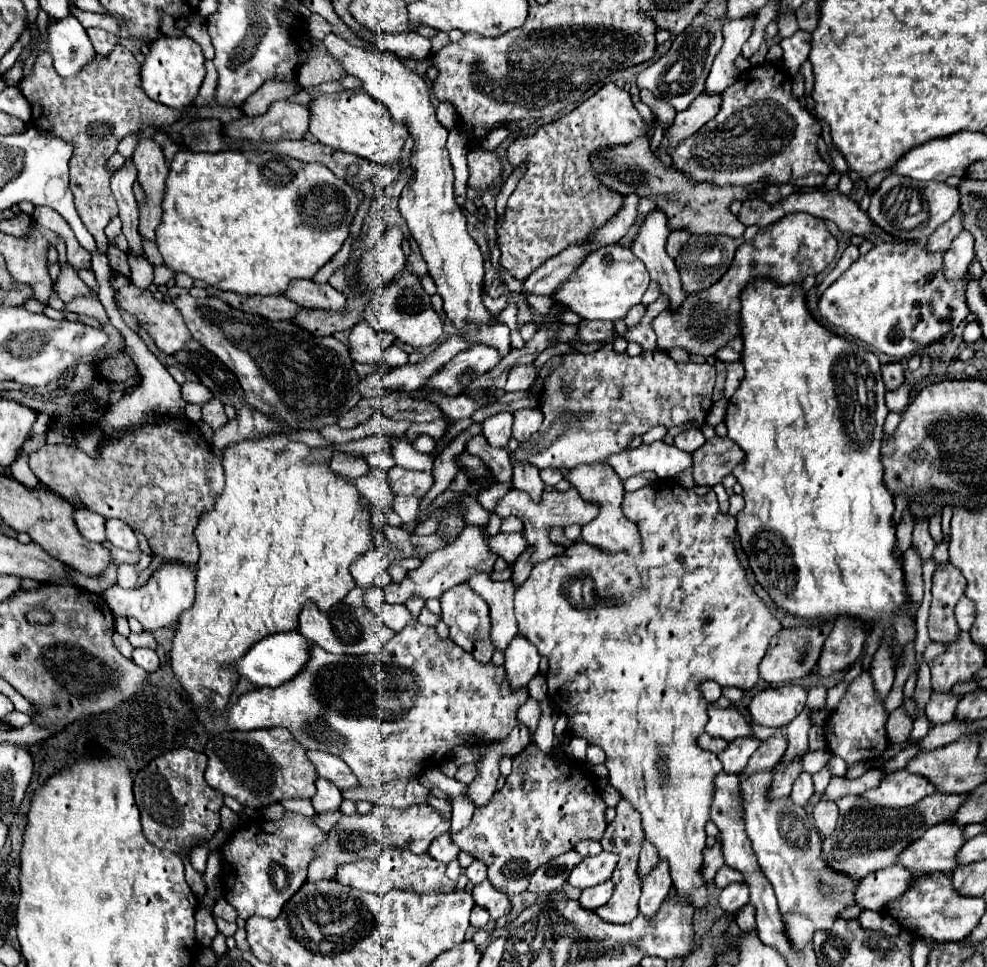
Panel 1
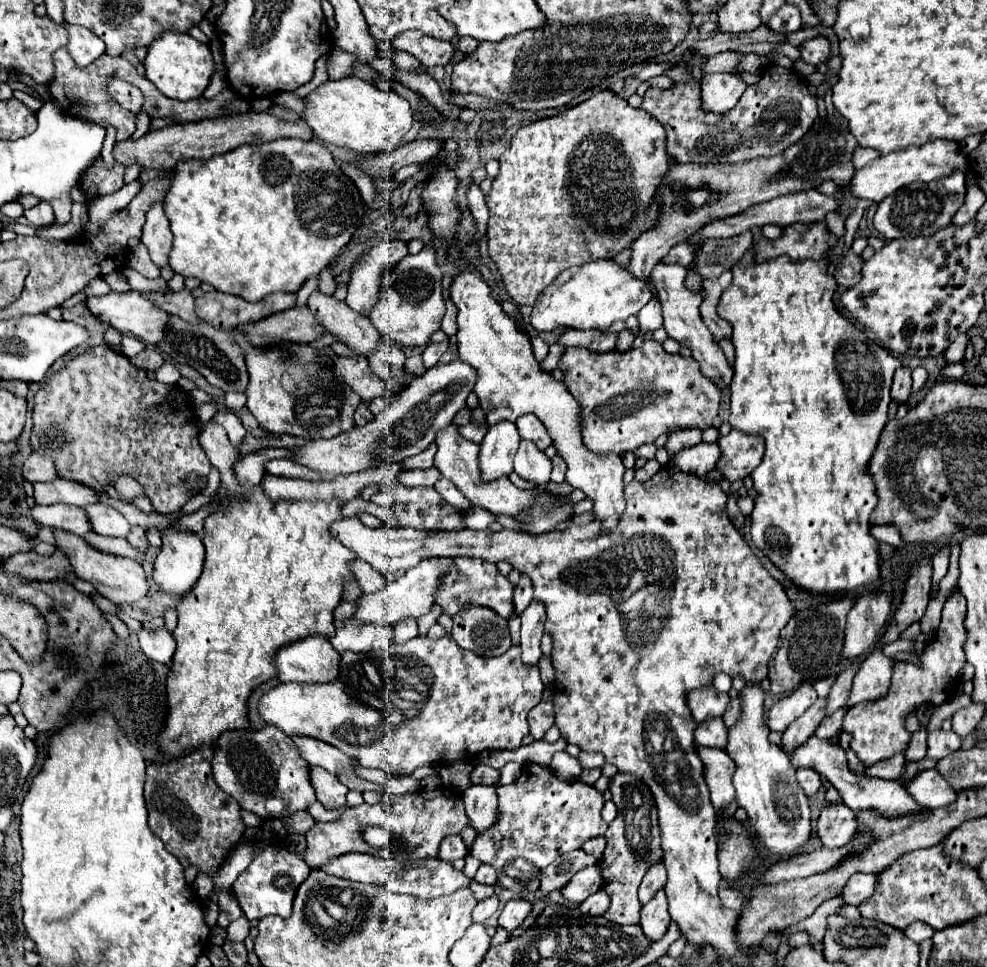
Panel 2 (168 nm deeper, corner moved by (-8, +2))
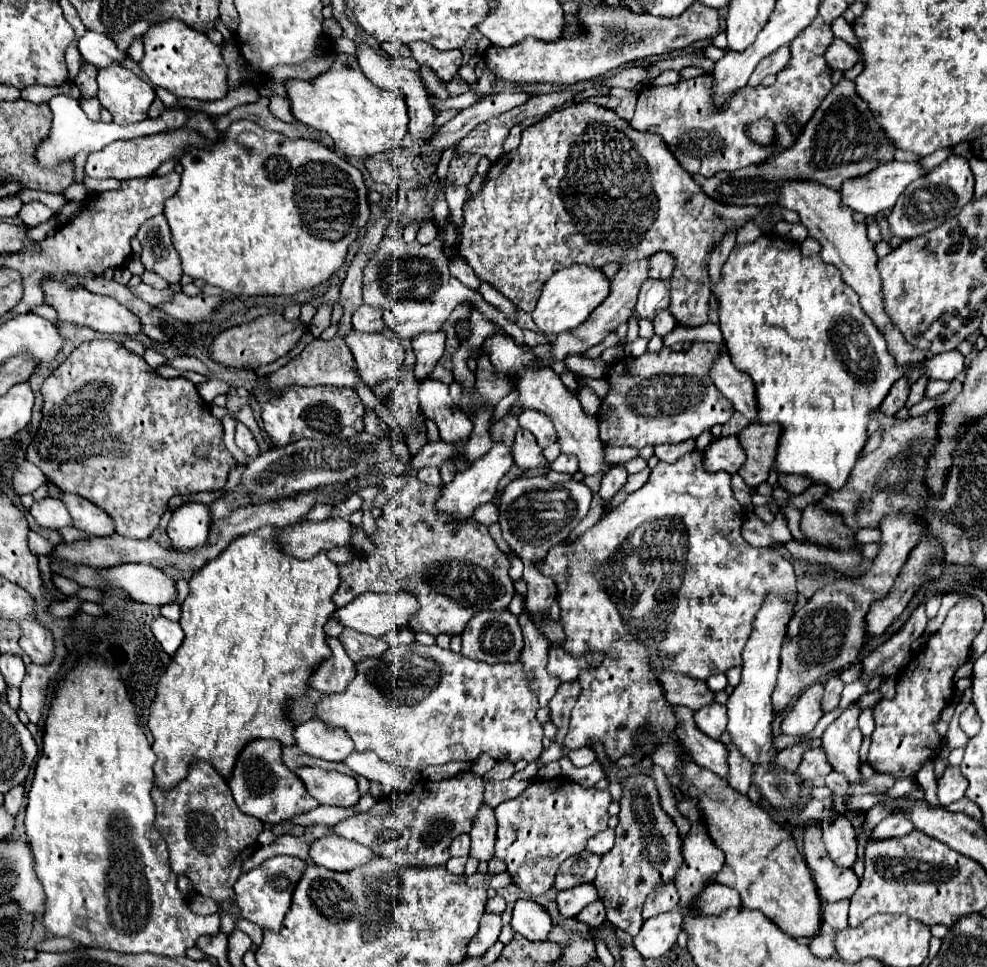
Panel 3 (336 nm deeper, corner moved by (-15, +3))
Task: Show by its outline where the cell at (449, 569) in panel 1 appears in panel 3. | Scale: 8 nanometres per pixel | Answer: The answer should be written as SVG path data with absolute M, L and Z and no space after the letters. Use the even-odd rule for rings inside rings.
M366 592L366 594L360 594L358 598L354 598L350 604L338 608L332 614L332 618L336 618L348 630L356 630L356 632L378 638L378 636L386 636L388 632L392 632L398 626L408 624L408 618L412 614L416 614L416 610L418 610L418 600L408 592L398 592L398 594Z

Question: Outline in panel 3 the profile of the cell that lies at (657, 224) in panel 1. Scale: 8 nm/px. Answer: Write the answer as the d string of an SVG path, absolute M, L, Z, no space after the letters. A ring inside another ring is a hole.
M726 352L716 358L710 374L716 388L734 404L736 412L756 422L756 386L752 386L752 378L744 372L740 374Z

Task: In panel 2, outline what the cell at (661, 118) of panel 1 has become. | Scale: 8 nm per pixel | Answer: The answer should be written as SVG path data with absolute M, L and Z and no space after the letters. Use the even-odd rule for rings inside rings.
M767 65L759 75L759 83L749 85L739 103L727 113L717 115L701 111L699 83L685 83L669 89L649 87L641 107L663 123L667 131L667 153L677 163L741 163L779 155L789 145L803 139L815 123L817 99L793 69Z

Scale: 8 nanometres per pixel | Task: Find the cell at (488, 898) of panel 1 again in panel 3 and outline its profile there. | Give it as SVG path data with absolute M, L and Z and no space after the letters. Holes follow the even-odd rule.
M518 900L512 914L512 930L528 938L530 942L544 942L552 930L552 920L548 912L536 902Z

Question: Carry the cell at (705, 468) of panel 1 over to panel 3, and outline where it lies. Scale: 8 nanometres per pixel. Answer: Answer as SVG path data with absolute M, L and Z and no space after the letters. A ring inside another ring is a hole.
M750 424L740 432L740 442L748 454L740 476L748 488L756 488L766 482L770 468L776 460L776 446L780 440L780 426L772 424Z

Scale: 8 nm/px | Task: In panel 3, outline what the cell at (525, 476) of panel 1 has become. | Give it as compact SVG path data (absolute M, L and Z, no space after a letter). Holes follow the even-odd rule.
M518 428L516 434L514 434L512 458L520 468L536 468L536 466L546 464L546 460L542 456L542 450L536 444L536 438L532 436L532 432L528 432L524 428Z

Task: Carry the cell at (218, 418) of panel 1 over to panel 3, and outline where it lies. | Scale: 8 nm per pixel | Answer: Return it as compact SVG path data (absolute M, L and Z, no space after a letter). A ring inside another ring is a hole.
M242 422L236 424L236 446L238 446L246 456L250 456L250 458L254 458L254 456L260 454L258 444L256 444L252 432L250 432Z

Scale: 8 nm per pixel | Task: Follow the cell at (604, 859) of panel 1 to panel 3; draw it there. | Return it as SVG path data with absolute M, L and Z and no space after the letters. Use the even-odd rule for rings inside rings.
M594 884L588 886L576 886L572 890L562 890L556 896L556 904L558 904L558 912L564 918L572 918L576 916L584 906L588 906L590 902L594 902L596 896L596 888Z

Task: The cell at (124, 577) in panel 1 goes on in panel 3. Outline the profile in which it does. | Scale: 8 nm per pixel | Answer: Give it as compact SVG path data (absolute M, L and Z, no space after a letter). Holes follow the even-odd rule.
M90 340L80 344L42 384L44 418L26 450L26 460L36 464L48 482L60 490L80 494L98 504L114 520L114 530L126 538L150 538L158 528L168 500L176 494L218 490L228 474L240 466L222 442L222 422L210 412L196 386L184 376L162 378L144 358L114 340Z

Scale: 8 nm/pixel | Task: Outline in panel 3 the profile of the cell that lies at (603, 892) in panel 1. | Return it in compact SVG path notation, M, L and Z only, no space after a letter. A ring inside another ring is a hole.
M596 900L596 902L592 902L592 904L588 904L578 916L576 916L580 922L584 922L586 926L590 926L590 928L596 928L596 926L600 926L600 924L604 924L604 920L606 920L606 910L604 910L604 904L600 902L600 900Z

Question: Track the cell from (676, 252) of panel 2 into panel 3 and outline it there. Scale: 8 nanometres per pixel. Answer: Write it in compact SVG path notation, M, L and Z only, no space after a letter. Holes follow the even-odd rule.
M658 252L654 256L650 256L650 268L648 268L648 278L660 278L660 280L668 280L672 274L672 266L674 260L670 254Z

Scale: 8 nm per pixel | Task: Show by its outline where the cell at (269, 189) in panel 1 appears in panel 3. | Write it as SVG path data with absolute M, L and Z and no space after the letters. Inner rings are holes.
M250 120L234 122L212 148L188 150L180 158L180 164L184 168L182 184L180 184L178 192L172 198L168 198L168 202L164 202L164 216L170 224L172 244L174 244L176 252L180 254L182 270L184 270L184 274L188 274L192 278L202 278L210 286L218 286L234 296L292 296L292 294L310 290L310 288L326 282L344 264L350 242L356 240L358 230L362 226L366 226L366 222L370 218L370 208L368 208L368 200L366 200L368 188L364 186L360 170L354 168L346 158L338 156L334 150L330 150L318 142L302 140L302 138L286 138L284 134L264 130L262 126L258 126Z

